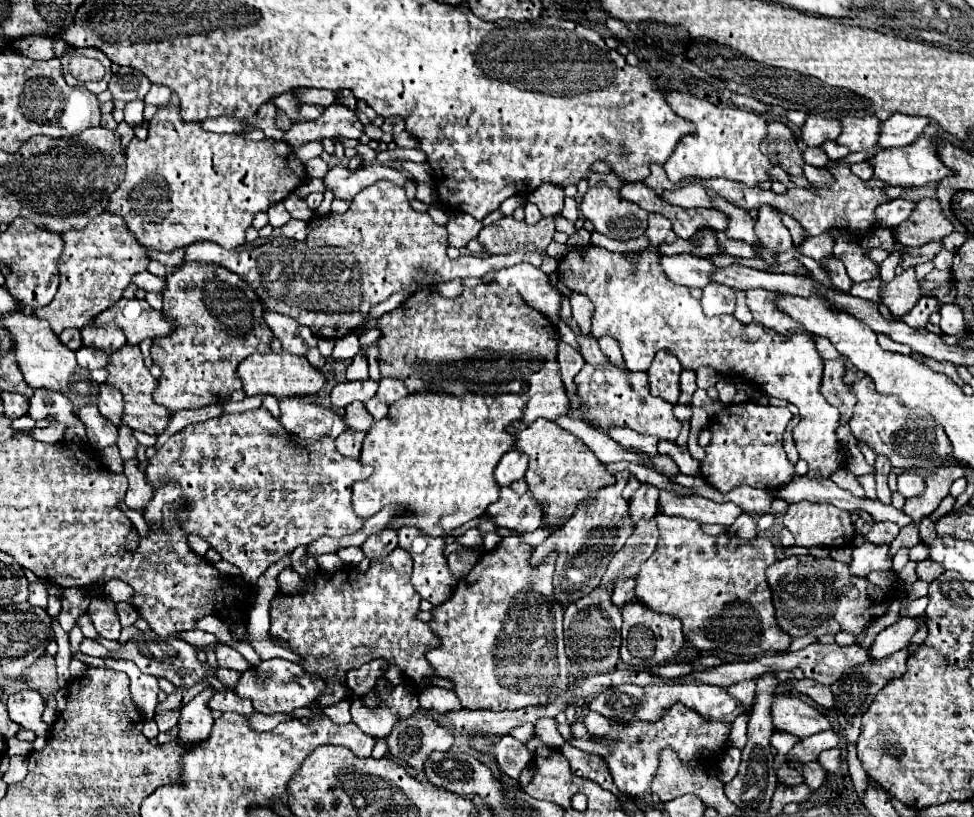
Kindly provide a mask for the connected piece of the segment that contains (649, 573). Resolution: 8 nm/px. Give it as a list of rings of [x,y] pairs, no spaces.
[[[664,513],[656,515],[656,523],[658,523],[658,529],[660,529],[660,541],[656,545],[656,551],[642,563],[642,567],[638,571],[638,577],[636,577],[636,599],[640,599],[642,605],[646,605],[648,609],[654,609],[656,613],[666,613],[666,615],[678,617],[682,621],[682,631],[684,631],[686,639],[698,651],[716,651],[716,653],[732,653],[732,655],[738,655],[738,657],[756,657],[756,655],[768,653],[768,651],[786,651],[788,649],[790,635],[780,631],[780,627],[776,623],[774,607],[772,607],[772,595],[770,595],[770,587],[768,587],[768,581],[766,581],[766,575],[764,575],[766,567],[776,561],[776,549],[770,543],[770,539],[756,537],[756,539],[748,541],[748,539],[742,539],[742,537],[736,537],[736,535],[728,535],[728,533],[722,533],[718,537],[710,537],[710,535],[702,533],[698,521],[684,519],[684,517],[670,517],[670,515],[664,515]]]

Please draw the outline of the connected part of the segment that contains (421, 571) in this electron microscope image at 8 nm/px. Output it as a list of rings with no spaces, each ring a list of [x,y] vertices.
[[[404,527],[398,531],[398,547],[406,549],[414,559],[412,585],[422,599],[432,605],[444,603],[456,585],[446,565],[446,541],[440,537],[424,537],[416,527]]]

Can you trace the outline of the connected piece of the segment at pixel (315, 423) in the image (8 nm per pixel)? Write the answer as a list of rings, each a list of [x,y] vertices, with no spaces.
[[[310,397],[282,399],[278,421],[286,431],[302,439],[320,439],[322,435],[338,437],[346,429],[344,419],[336,411],[316,405]]]

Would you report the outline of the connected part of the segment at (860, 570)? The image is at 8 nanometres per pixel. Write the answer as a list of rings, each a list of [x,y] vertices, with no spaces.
[[[864,541],[862,545],[852,547],[852,561],[848,567],[856,577],[866,577],[870,571],[888,571],[890,565],[892,561],[888,557],[888,545]]]

